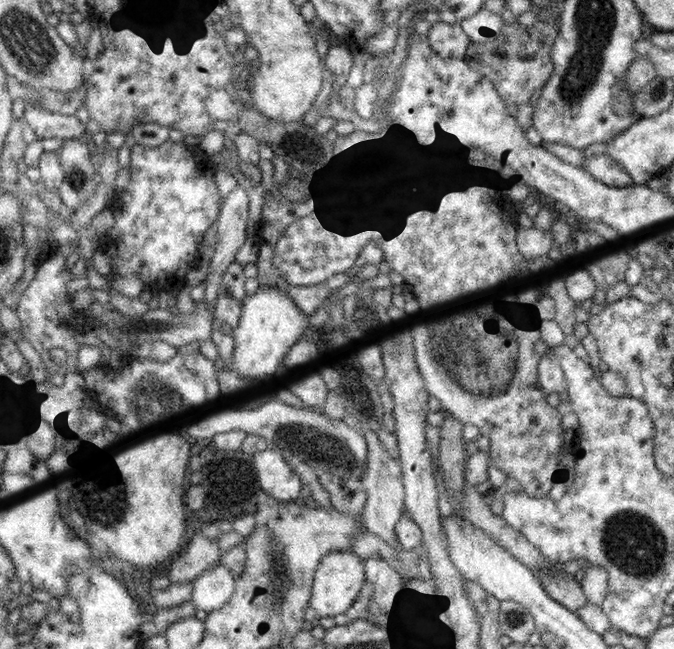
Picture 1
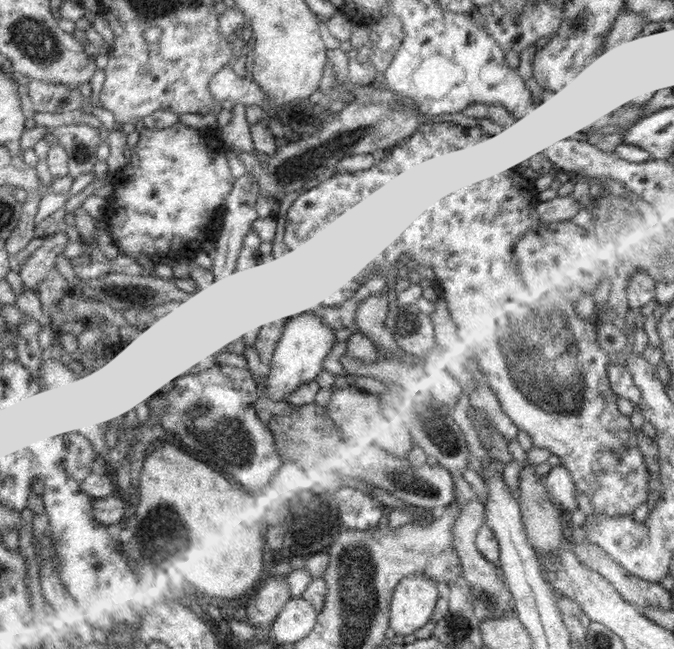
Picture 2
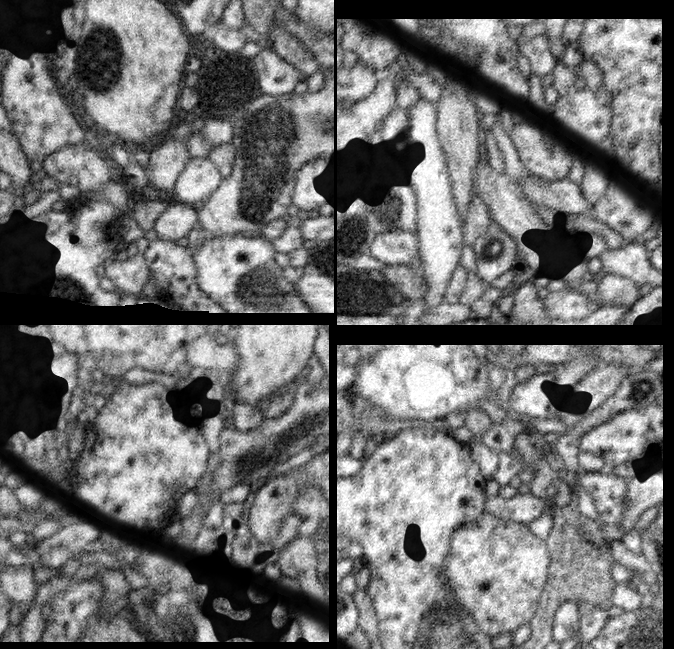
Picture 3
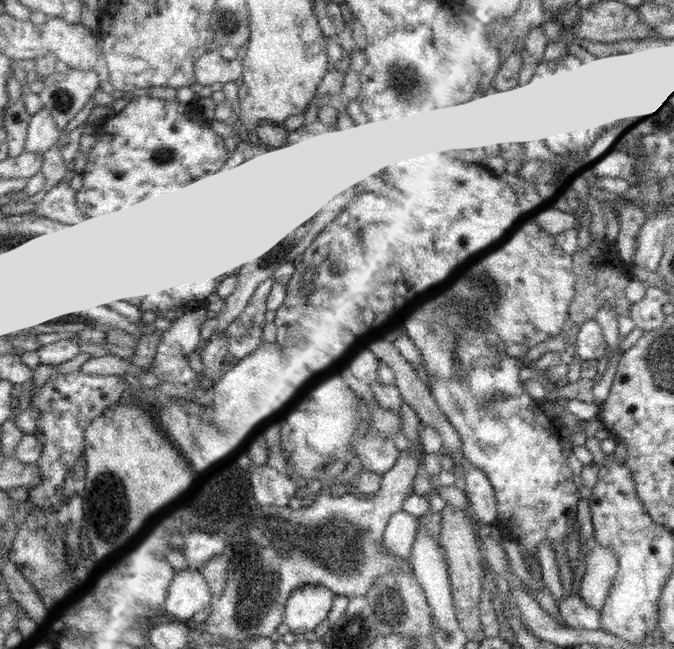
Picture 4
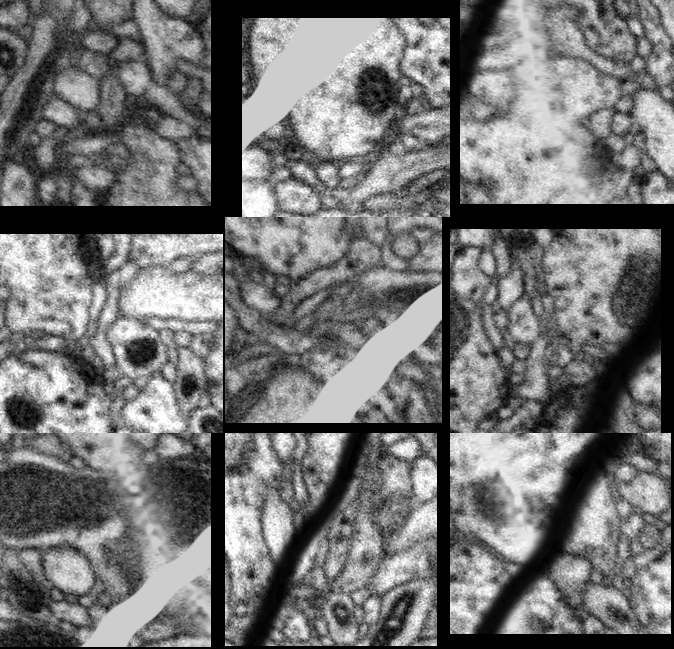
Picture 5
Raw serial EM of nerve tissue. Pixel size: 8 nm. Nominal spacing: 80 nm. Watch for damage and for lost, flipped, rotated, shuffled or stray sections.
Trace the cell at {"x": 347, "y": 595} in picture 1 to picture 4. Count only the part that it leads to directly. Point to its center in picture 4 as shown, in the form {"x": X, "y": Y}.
{"x": 308, "y": 607}

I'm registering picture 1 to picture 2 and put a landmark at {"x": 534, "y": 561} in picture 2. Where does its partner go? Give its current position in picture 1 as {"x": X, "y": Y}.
{"x": 452, "y": 544}

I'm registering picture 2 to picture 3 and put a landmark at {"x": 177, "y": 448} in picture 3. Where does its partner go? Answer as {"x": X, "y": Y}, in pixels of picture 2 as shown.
{"x": 204, "y": 176}

